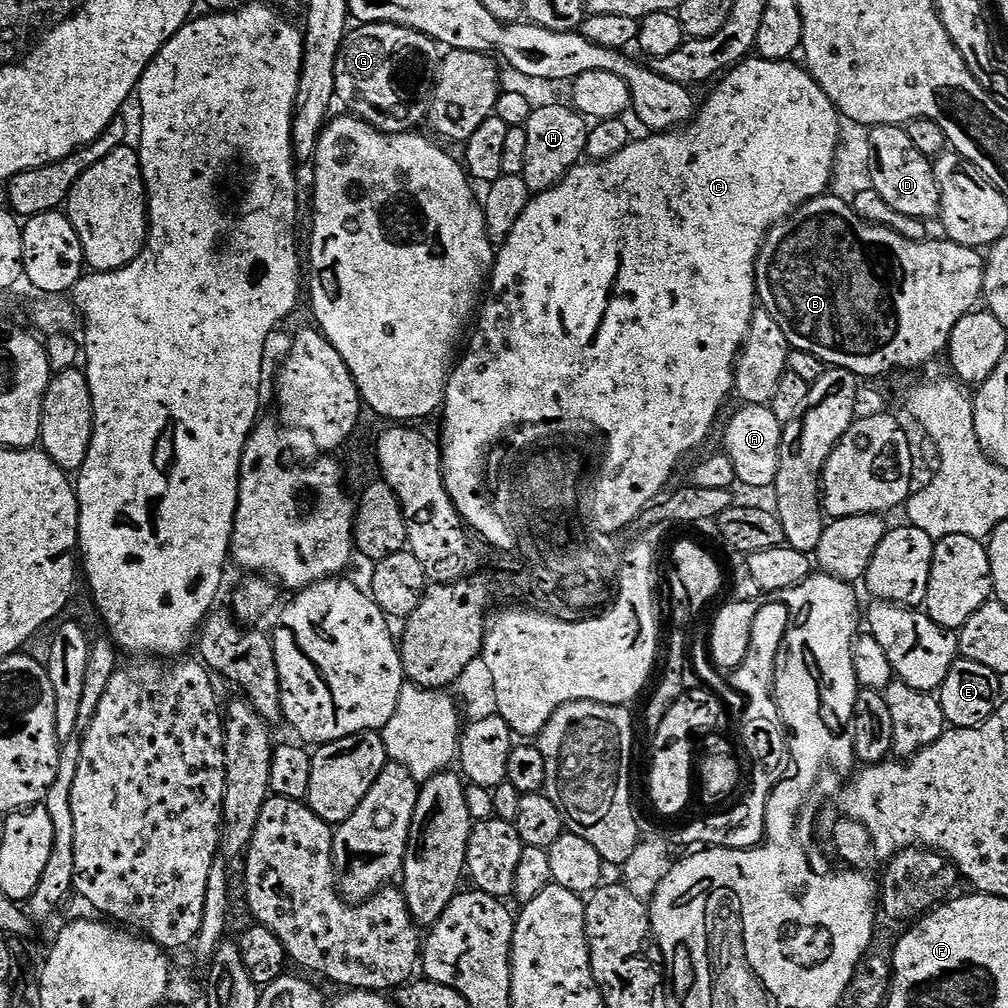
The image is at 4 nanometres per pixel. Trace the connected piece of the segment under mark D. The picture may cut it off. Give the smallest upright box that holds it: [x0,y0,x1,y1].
[870,127,940,221]

